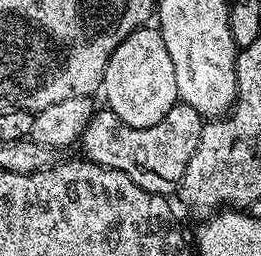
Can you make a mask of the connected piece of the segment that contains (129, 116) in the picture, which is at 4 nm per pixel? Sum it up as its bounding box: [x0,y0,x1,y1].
[101,27,178,127]

